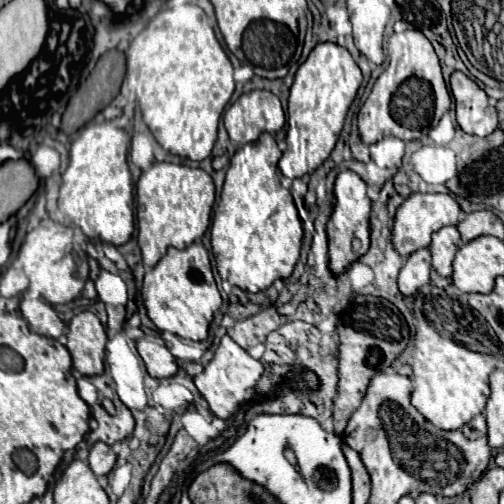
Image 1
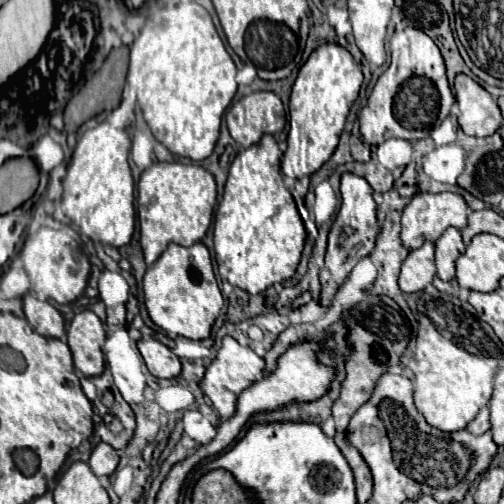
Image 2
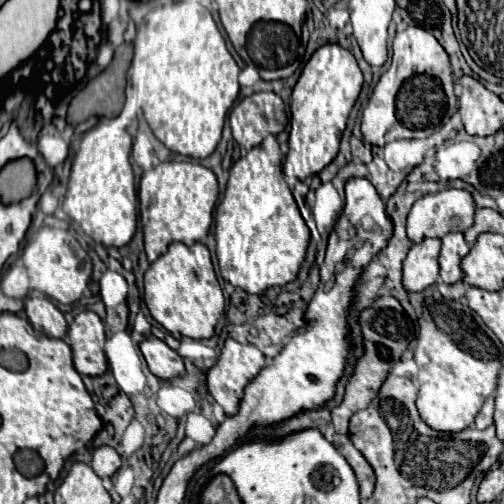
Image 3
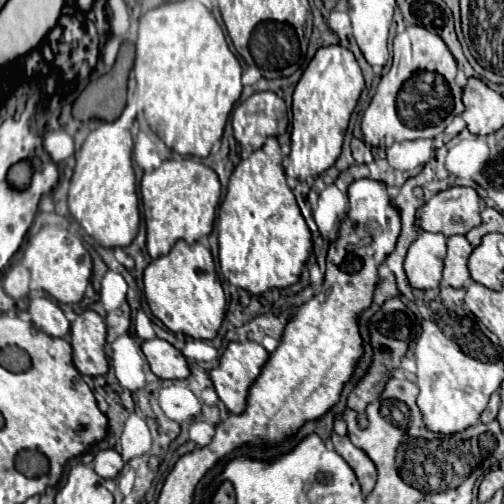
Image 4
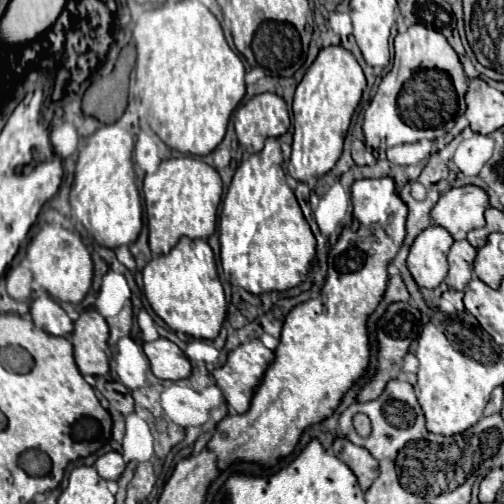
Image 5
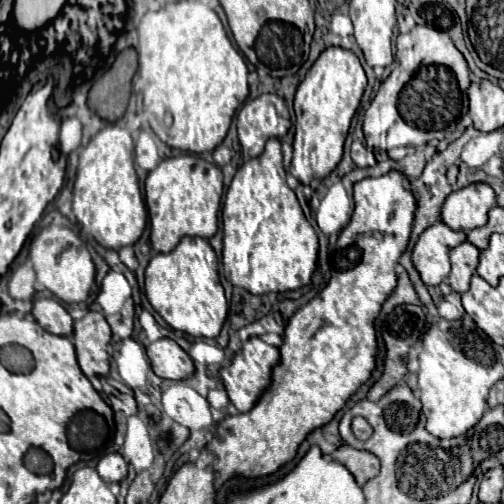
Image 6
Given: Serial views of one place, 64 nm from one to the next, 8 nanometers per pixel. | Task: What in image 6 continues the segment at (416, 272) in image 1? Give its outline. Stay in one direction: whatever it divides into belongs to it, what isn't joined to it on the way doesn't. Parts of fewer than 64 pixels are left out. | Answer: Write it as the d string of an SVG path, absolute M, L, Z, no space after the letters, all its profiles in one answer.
M442 220L420 234L412 262L428 286L438 286L450 274L450 250L464 240L464 230L452 230Z

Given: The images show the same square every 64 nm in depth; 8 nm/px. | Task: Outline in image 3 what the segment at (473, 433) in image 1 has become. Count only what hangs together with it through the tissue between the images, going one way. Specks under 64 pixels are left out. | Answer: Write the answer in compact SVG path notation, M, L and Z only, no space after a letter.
M490 396L490 398L486 400L486 404L484 404L484 408L480 410L474 426L482 430L482 428L488 428L492 422L494 422L494 396Z

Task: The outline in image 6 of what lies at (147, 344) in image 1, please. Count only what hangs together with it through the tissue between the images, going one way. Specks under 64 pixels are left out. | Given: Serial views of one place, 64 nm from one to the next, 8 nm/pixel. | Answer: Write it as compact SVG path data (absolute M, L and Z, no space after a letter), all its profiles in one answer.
M170 338L152 342L146 350L152 362L152 368L160 378L184 380L194 372L192 358Z

